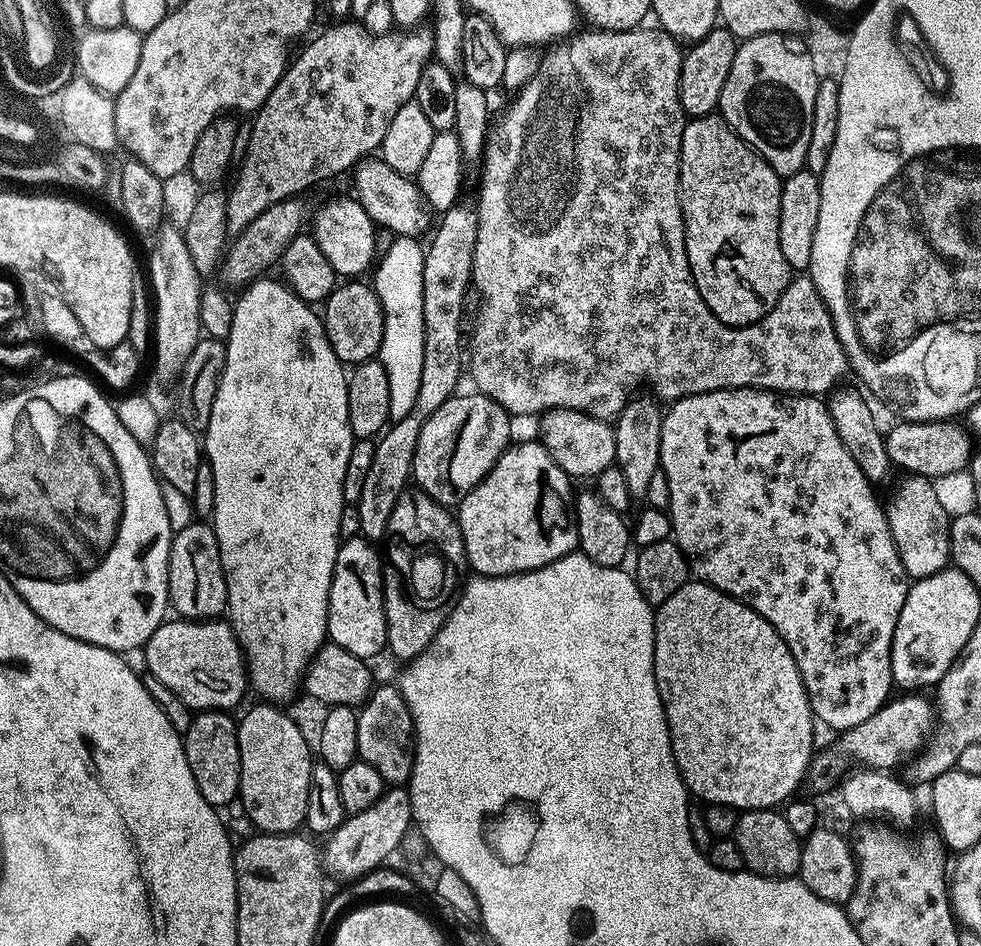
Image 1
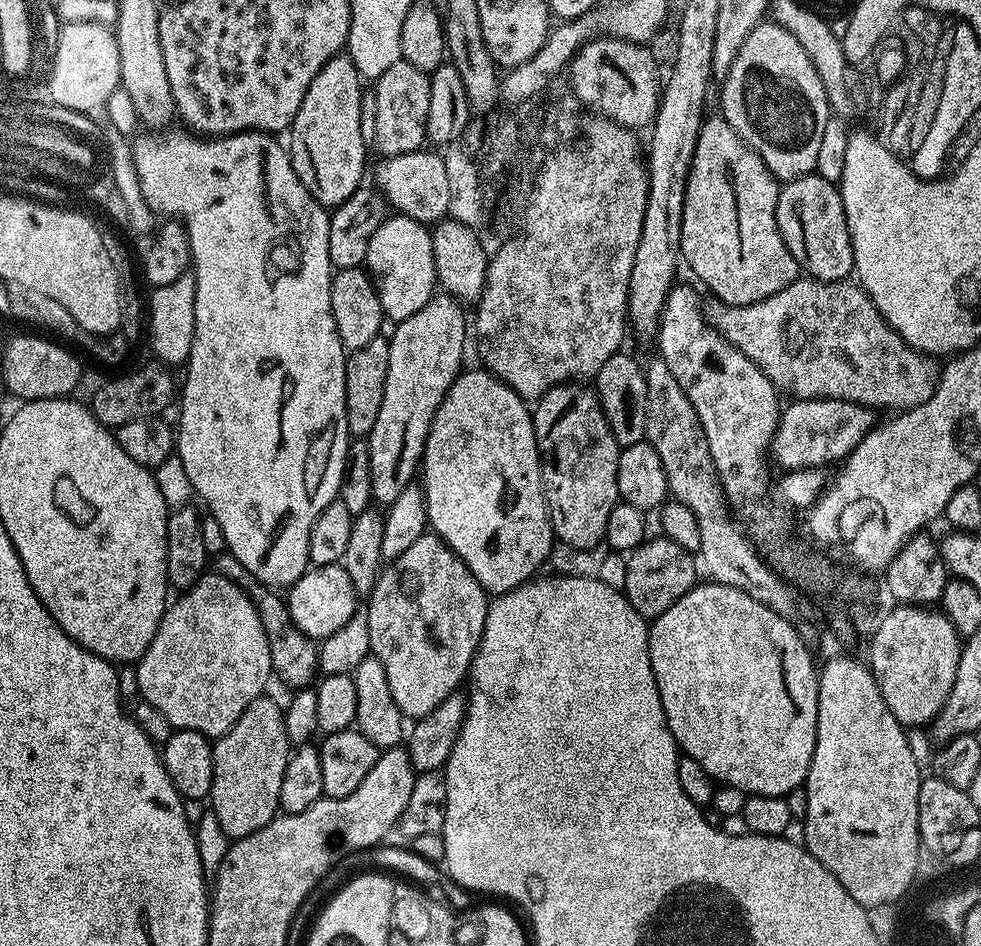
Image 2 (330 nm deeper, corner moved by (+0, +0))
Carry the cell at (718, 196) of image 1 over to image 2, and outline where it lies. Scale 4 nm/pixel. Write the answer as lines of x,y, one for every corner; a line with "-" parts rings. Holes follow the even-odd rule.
723,114
709,115
705,119
704,125
700,127
698,134
698,142
694,150
694,158
692,164
688,167
688,181
684,187
684,217
682,218
682,226
680,227
680,250
683,259
688,259
690,267
696,271
697,276
706,284
713,292
715,299
721,304
732,304
735,308
745,308
751,304
762,302
766,298
770,298
774,294
781,292
786,286
790,286
801,275
802,269
797,264
794,254
790,254
790,250
786,246
786,242
782,238
782,234
778,230
778,222
776,221
776,203
780,197
781,185
778,183
772,171
764,165
764,160
752,147
744,141
743,138
736,133
734,126
730,126
730,122

